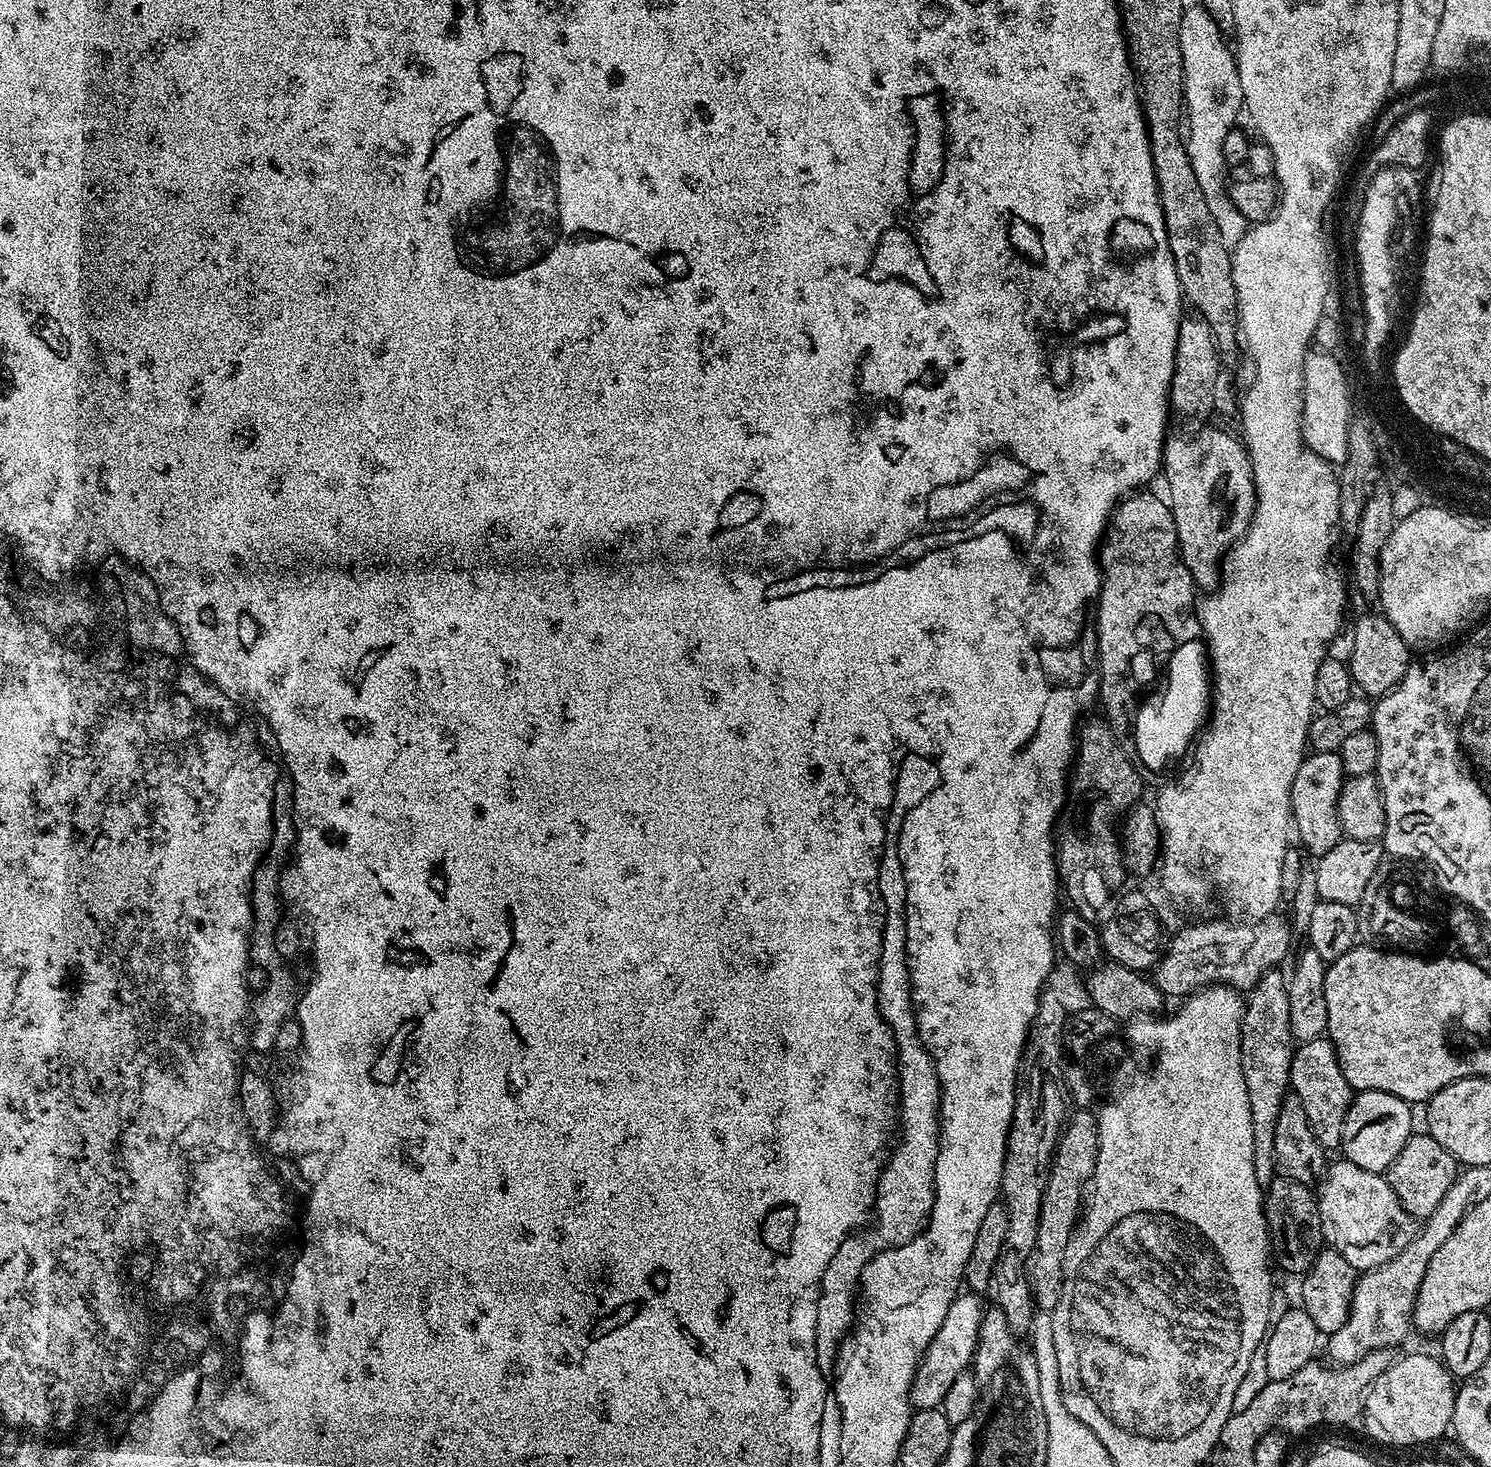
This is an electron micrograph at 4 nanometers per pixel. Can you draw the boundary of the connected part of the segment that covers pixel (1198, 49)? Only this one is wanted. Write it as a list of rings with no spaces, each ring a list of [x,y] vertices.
[[[1190,4],[1185,7],[1182,21],[1179,22],[1179,48],[1182,50],[1184,74],[1185,148],[1198,186],[1201,187],[1210,214],[1217,223],[1222,242],[1233,248],[1246,233],[1248,221],[1228,196],[1228,165],[1222,154],[1222,145],[1230,128],[1235,127],[1239,121],[1237,118],[1244,108],[1244,95],[1242,82],[1238,82],[1235,53],[1229,43],[1227,46],[1224,42],[1224,38],[1224,31],[1202,5]]]

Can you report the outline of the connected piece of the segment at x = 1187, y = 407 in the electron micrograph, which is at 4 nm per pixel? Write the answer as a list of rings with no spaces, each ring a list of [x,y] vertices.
[[[1199,314],[1185,315],[1179,321],[1176,330],[1176,353],[1174,354],[1174,370],[1172,385],[1168,391],[1168,403],[1171,411],[1185,416],[1192,422],[1200,422],[1203,416],[1212,412],[1216,404],[1216,387],[1220,384],[1220,359],[1222,353],[1216,344],[1214,334],[1204,317]]]

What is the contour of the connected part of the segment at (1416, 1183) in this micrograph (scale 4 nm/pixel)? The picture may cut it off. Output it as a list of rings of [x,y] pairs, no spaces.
[[[1417,1131],[1402,1146],[1398,1158],[1389,1166],[1386,1173],[1394,1194],[1398,1196],[1398,1202],[1417,1221],[1427,1221],[1429,1216],[1438,1210],[1442,1198],[1446,1198],[1446,1190],[1454,1186],[1458,1175],[1458,1162],[1434,1137],[1428,1135],[1427,1131]]]

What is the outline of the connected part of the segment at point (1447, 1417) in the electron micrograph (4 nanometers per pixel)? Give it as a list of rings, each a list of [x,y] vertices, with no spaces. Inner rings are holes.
[[[1424,1352],[1401,1355],[1368,1389],[1364,1396],[1362,1425],[1378,1443],[1431,1445],[1449,1431],[1457,1385],[1452,1373],[1433,1356]]]

